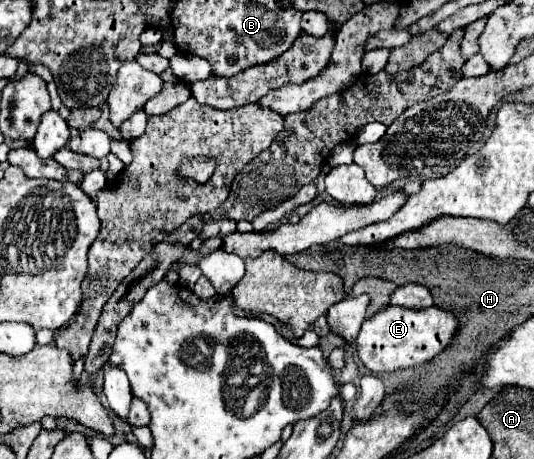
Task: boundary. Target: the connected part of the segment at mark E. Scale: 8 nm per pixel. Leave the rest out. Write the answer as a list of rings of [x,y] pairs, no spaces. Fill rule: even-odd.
[[[389,305],[381,313],[365,319],[365,325],[361,327],[361,333],[355,341],[357,353],[361,363],[373,375],[423,365],[429,363],[439,353],[443,353],[453,343],[459,329],[457,323],[459,321],[451,311],[441,309],[437,305],[431,305],[427,309],[407,309]]]

